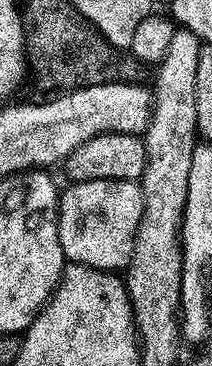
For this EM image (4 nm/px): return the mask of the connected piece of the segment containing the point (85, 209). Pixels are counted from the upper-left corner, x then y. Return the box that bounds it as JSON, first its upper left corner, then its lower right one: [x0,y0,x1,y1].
[59,180,146,271]

